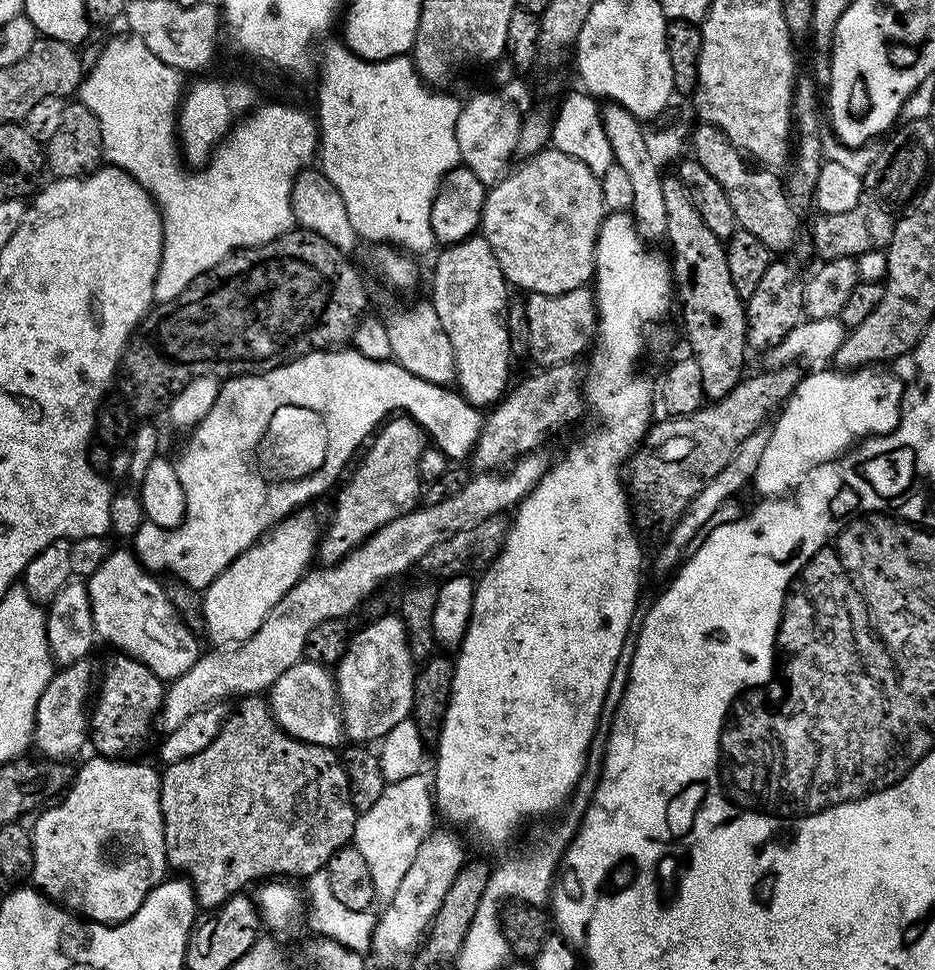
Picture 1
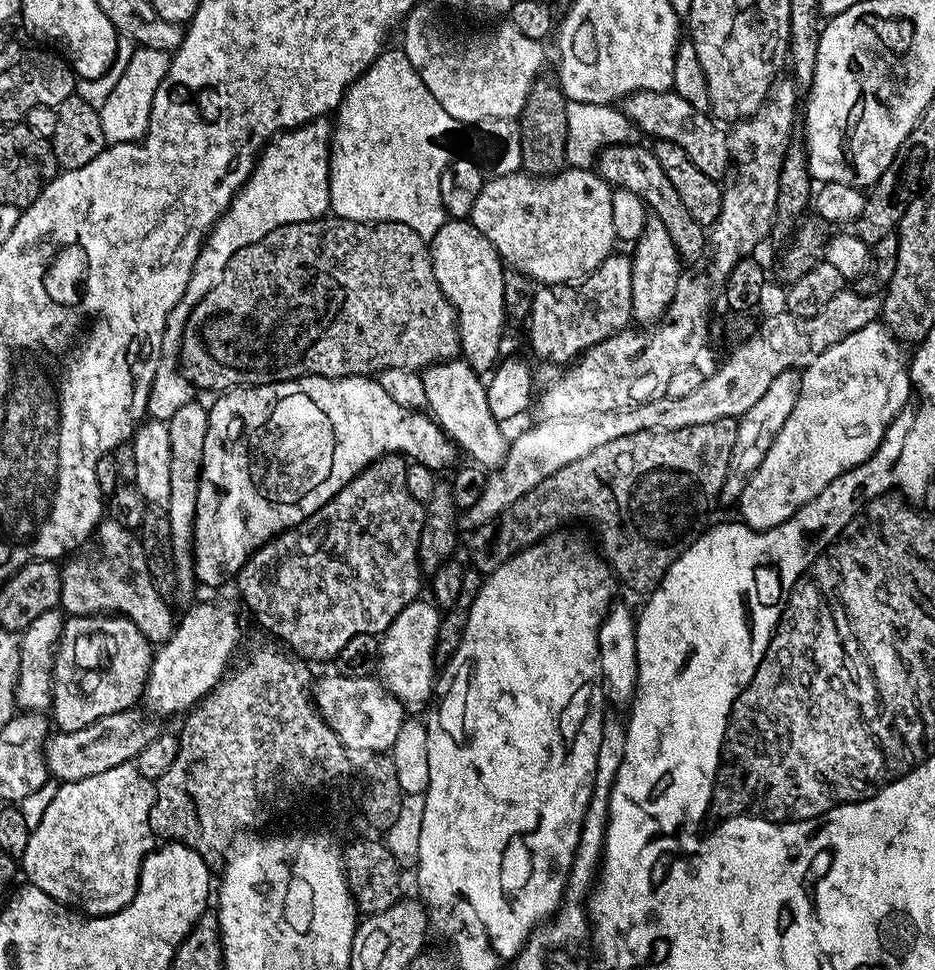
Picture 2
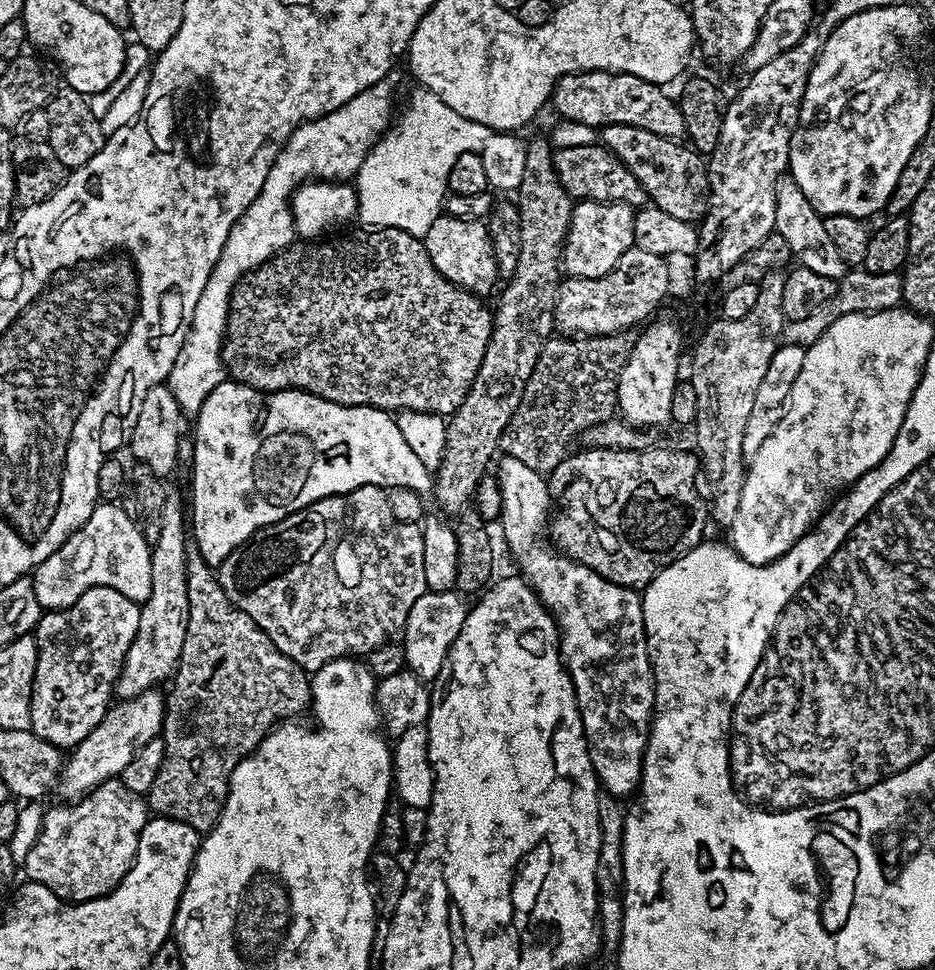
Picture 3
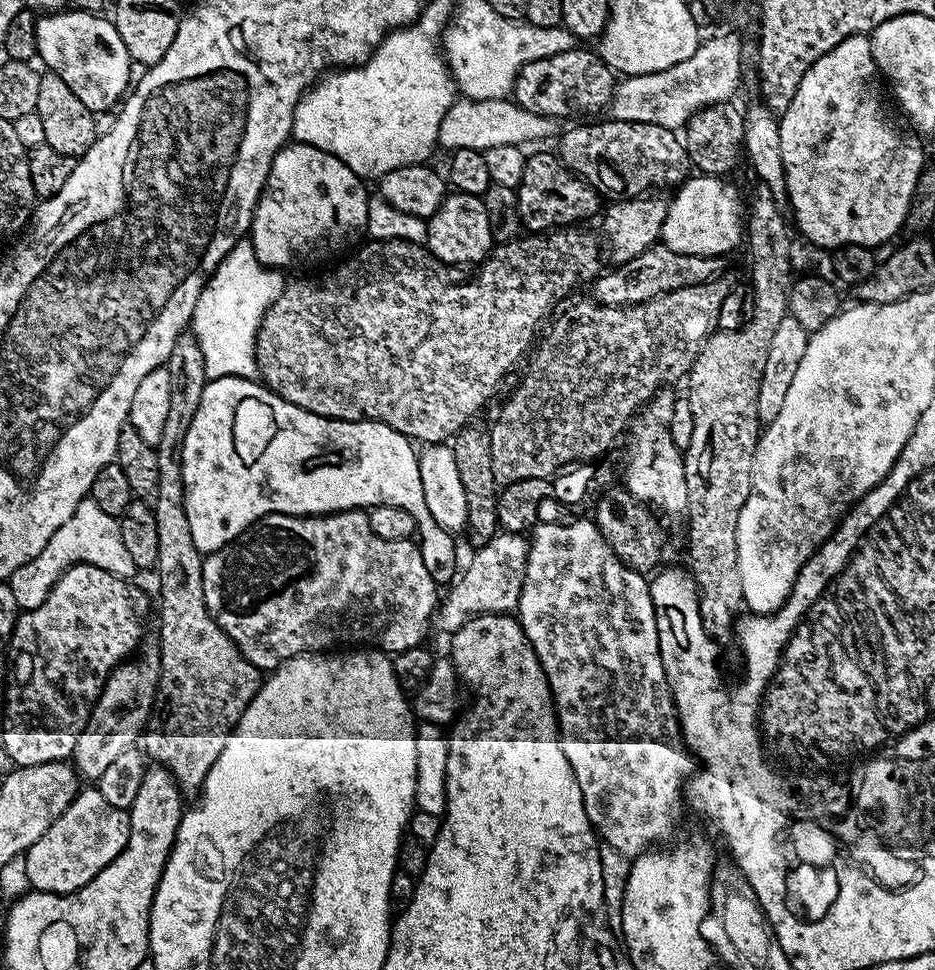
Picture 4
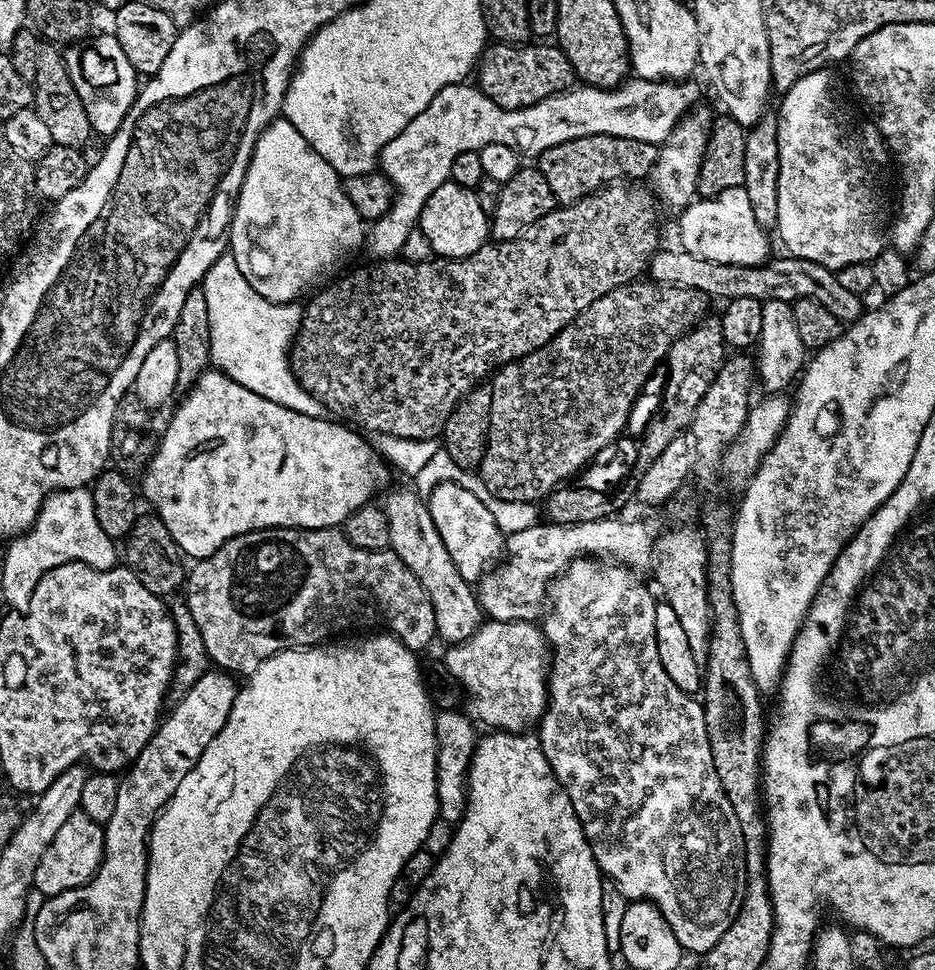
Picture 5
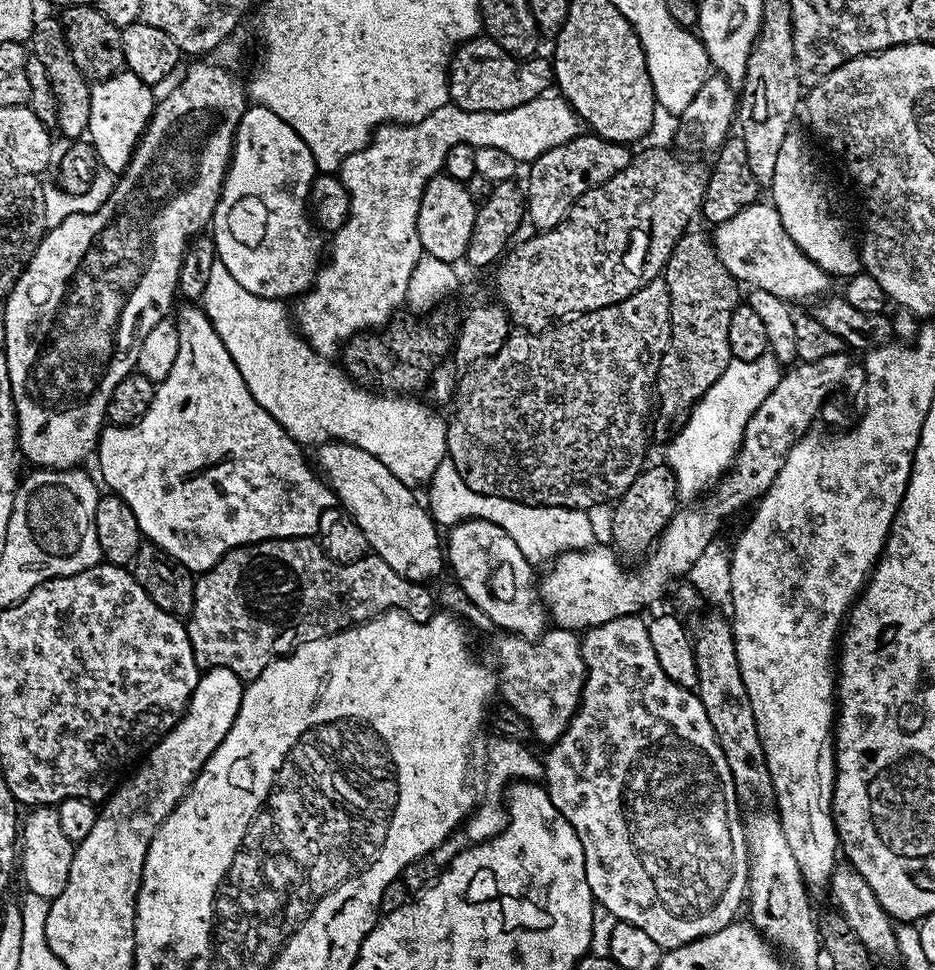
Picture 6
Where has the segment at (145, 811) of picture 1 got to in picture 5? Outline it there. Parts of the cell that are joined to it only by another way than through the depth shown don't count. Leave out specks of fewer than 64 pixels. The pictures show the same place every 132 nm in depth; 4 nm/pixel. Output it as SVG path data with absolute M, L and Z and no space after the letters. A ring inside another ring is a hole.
M77 810L66 818L58 834L54 834L54 840L42 854L38 862L38 870L34 874L34 888L41 896L57 896L71 888L81 888L87 880L91 880L100 869L104 860L104 830L101 824Z

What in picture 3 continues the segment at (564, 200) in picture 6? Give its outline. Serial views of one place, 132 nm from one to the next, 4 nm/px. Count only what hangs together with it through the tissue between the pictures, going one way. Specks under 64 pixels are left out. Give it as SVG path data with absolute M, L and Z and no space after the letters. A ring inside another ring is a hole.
M606 125L599 129L599 143L615 154L638 178L649 201L666 210L670 218L699 222L708 213L708 166L705 157L679 139L659 136L628 125Z

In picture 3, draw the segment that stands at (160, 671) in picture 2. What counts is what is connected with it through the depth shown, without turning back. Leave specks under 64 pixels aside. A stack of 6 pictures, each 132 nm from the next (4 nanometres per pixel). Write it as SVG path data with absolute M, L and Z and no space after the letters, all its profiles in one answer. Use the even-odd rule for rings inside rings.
M159 691L143 692L132 700L120 700L113 703L107 714L90 730L82 743L71 749L70 755L60 769L58 792L71 798L87 796L93 788L106 780L119 777L122 770L130 763L130 758L146 746L146 742L157 739L164 727L166 700Z

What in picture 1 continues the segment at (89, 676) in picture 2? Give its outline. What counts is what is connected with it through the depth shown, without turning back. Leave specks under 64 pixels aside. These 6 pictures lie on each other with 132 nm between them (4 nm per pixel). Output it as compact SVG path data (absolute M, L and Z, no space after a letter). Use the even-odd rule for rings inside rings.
M123 654L112 655L116 656L110 657L109 660L106 661L104 664L104 677L102 677L101 680L99 677L98 687L95 689L94 692L95 700L90 708L90 744L93 744L93 746L96 747L95 751L105 758L120 758L123 757L123 752L128 752L131 750L131 748L138 747L139 744L147 738L148 731L151 730L152 724L154 728L154 721L157 719L157 717L159 717L160 707L164 704L164 693L166 691L166 684L165 681L159 680L159 678L157 678L156 675L153 674L153 672L151 672L151 670L149 670L148 667L144 665L142 661L135 660L133 656L126 656Z

